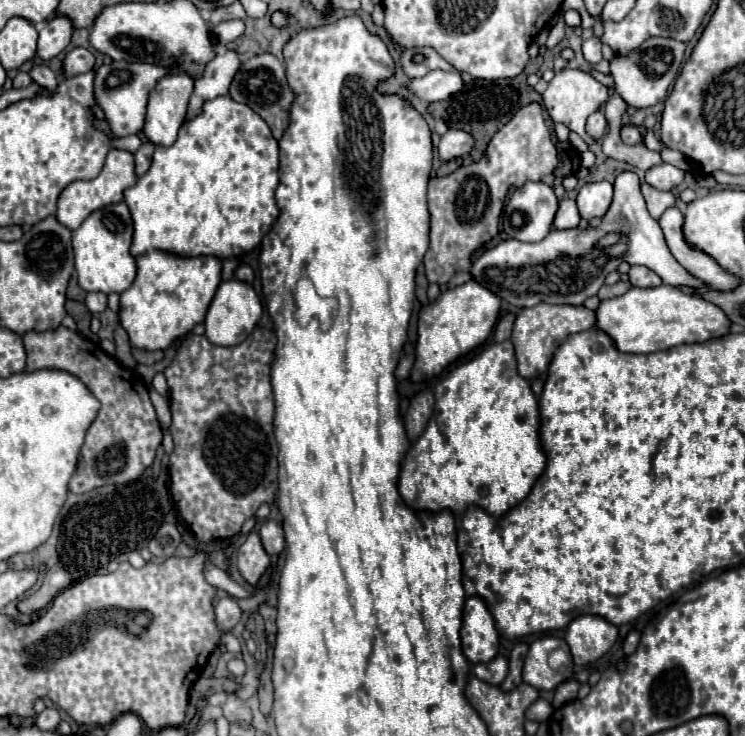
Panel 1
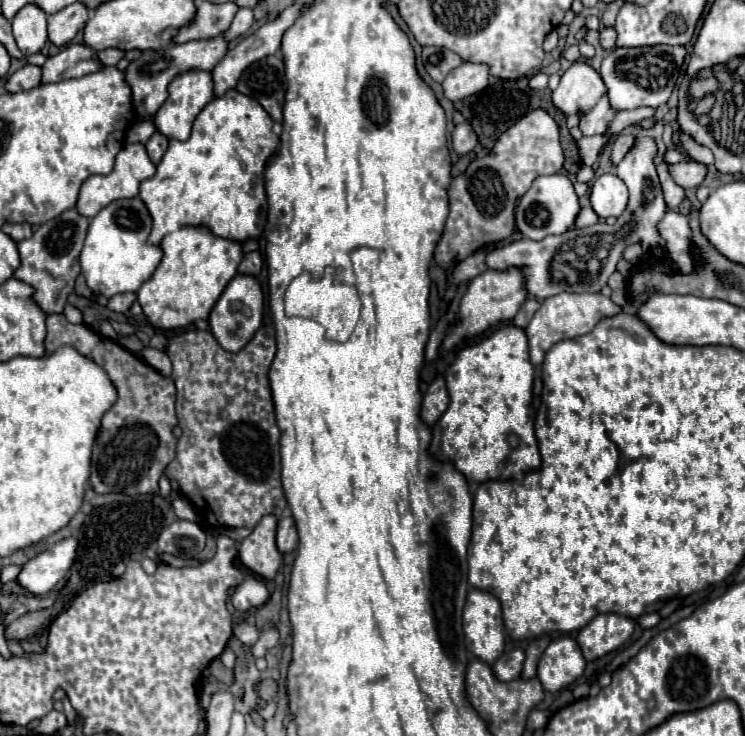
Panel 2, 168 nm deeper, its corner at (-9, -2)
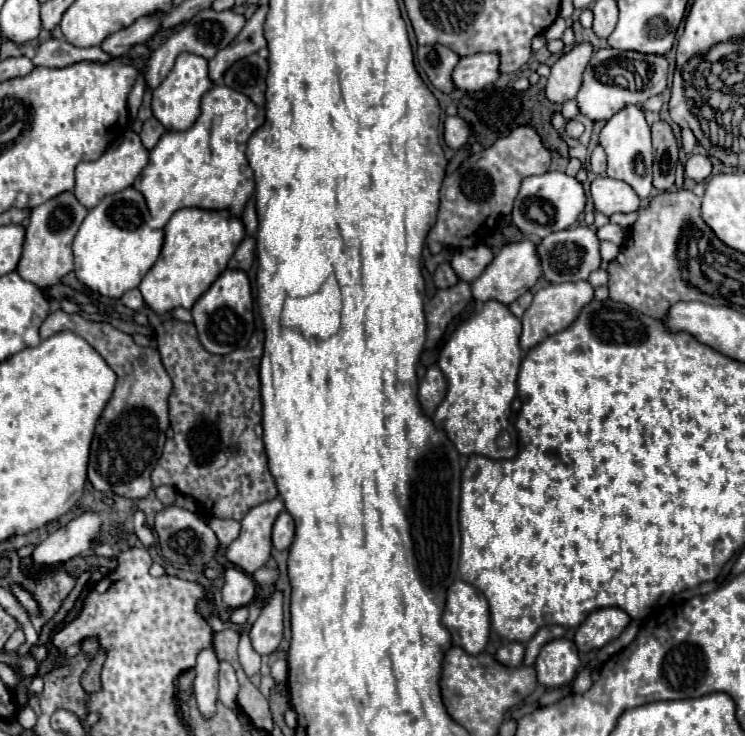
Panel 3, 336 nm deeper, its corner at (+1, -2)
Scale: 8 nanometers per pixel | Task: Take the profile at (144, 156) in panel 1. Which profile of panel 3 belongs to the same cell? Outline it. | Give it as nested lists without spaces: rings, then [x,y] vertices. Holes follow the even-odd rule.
[[[150,117],[148,121],[144,121],[144,125],[142,125],[142,131],[140,131],[140,139],[142,139],[142,145],[148,149],[148,151],[152,151],[154,149],[154,145],[160,141],[160,137],[164,135],[164,127],[154,119],[154,117]]]

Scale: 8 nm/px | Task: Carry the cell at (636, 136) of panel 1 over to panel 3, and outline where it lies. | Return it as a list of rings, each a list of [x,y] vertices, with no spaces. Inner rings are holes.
[[[598,145],[594,151],[592,151],[592,157],[590,157],[590,167],[596,175],[604,175],[606,173],[606,151],[602,145]]]

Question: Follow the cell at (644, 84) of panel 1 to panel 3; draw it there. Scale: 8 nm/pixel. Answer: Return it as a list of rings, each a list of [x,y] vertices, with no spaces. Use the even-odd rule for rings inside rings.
[[[600,49],[592,55],[586,71],[584,83],[578,91],[578,107],[582,115],[592,121],[608,121],[626,105],[640,105],[646,99],[660,95],[666,89],[668,77],[668,59],[664,55],[648,55],[638,51],[620,51],[620,49]],[[616,77],[622,77],[624,83],[618,83]]]

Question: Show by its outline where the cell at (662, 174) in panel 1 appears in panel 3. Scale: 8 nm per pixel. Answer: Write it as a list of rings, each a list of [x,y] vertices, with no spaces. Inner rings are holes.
[[[694,153],[694,155],[686,161],[684,177],[700,183],[700,181],[704,181],[704,179],[710,175],[710,171],[712,171],[712,163],[710,163],[708,155],[704,157],[702,153]]]

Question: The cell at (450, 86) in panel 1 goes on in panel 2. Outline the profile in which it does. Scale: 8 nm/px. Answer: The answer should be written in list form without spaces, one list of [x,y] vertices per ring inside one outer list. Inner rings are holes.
[[[470,61],[462,63],[454,71],[450,71],[450,75],[444,79],[442,83],[444,95],[450,101],[458,101],[468,95],[480,93],[482,89],[488,87],[488,79],[490,79],[488,71],[490,67],[486,67],[484,63],[470,63]]]

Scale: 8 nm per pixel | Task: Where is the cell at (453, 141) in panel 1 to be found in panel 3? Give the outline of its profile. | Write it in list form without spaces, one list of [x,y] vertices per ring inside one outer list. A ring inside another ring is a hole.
[[[446,117],[444,121],[444,139],[450,149],[460,149],[470,135],[470,127],[460,117]]]

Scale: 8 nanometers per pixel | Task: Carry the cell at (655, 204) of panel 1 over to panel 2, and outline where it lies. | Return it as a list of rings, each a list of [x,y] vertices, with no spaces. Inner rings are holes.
[[[658,161],[658,175],[660,175],[660,185],[662,185],[662,193],[664,193],[666,205],[670,209],[678,207],[682,203],[682,199],[684,199],[684,189],[674,183],[666,161]]]

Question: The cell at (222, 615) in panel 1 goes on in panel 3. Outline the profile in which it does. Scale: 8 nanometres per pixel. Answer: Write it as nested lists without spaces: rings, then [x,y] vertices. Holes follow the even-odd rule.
[[[228,567],[224,573],[224,587],[222,587],[222,601],[224,605],[236,609],[252,603],[256,595],[256,587],[250,575],[240,569]]]

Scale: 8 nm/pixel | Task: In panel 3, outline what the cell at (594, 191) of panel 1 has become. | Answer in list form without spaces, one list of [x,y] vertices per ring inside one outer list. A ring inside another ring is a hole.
[[[600,175],[592,181],[590,195],[594,211],[600,211],[608,217],[614,213],[638,211],[640,207],[640,199],[636,199],[636,193],[624,181],[616,181],[606,175]]]

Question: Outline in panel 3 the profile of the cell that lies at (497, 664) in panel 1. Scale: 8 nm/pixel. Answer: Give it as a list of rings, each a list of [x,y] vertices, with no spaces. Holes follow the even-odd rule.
[[[506,643],[496,651],[496,661],[506,667],[518,667],[524,657],[524,645],[522,643]]]

